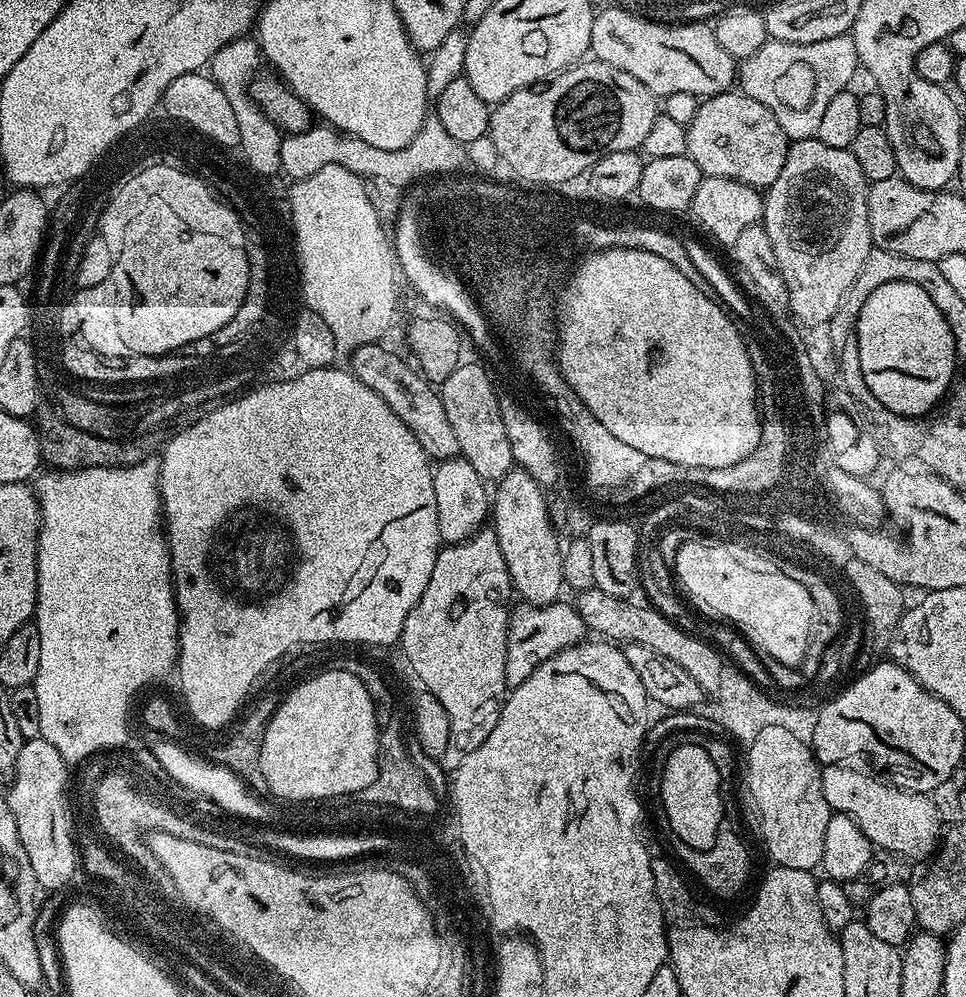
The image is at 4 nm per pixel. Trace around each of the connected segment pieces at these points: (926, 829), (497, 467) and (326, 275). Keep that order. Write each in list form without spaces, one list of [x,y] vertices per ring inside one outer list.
[[[825,764],[821,767],[822,794],[833,813],[849,816],[877,849],[893,852],[912,862],[919,856],[931,857],[942,836],[942,825],[931,799],[918,792],[894,788],[883,779],[867,776],[856,768],[859,767],[848,764]]]
[[[462,362],[438,391],[450,417],[450,426],[458,438],[460,456],[478,470],[486,482],[499,482],[513,471],[514,461],[510,454],[510,438],[506,438],[506,426],[502,426],[501,397],[496,397],[496,388],[488,372],[480,364]]]
[[[348,164],[325,166],[316,174],[295,181],[291,185],[292,218],[300,228],[300,248],[304,248],[304,280],[308,280],[307,311],[316,312],[318,318],[330,326],[334,333],[336,351],[351,354],[356,348],[383,341],[392,328],[396,316],[397,254],[390,239],[389,229],[384,229],[360,176]]]

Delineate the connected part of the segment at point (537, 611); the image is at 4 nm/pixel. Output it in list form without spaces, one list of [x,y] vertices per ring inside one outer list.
[[[557,602],[538,606],[521,603],[520,608],[513,607],[508,617],[506,634],[506,685],[509,689],[522,686],[530,674],[542,662],[546,662],[563,648],[569,648],[585,639],[586,627],[575,607],[571,603]]]

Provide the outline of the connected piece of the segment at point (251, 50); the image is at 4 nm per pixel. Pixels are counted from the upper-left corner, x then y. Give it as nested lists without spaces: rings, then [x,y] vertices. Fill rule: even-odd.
[[[250,36],[240,37],[232,43],[228,43],[215,55],[208,66],[210,75],[219,85],[230,107],[234,111],[234,118],[238,121],[239,142],[237,144],[241,157],[261,172],[281,173],[281,144],[283,135],[272,120],[265,118],[260,107],[252,101],[251,82],[255,79],[260,64],[262,65],[262,53],[259,43]]]

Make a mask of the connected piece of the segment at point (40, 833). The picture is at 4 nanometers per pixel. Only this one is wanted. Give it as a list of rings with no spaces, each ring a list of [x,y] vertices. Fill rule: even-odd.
[[[47,738],[38,740],[25,740],[22,746],[22,754],[20,760],[16,764],[16,771],[10,777],[12,788],[7,789],[8,805],[14,814],[14,822],[18,826],[18,838],[22,838],[22,846],[26,846],[26,858],[30,858],[30,866],[34,866],[34,878],[38,878],[41,889],[56,892],[59,888],[64,888],[76,876],[76,868],[78,872],[78,842],[72,837],[72,816],[68,813],[68,768],[70,768],[69,761],[62,758],[62,754],[58,754],[58,750],[54,750],[54,746],[50,746]]]

